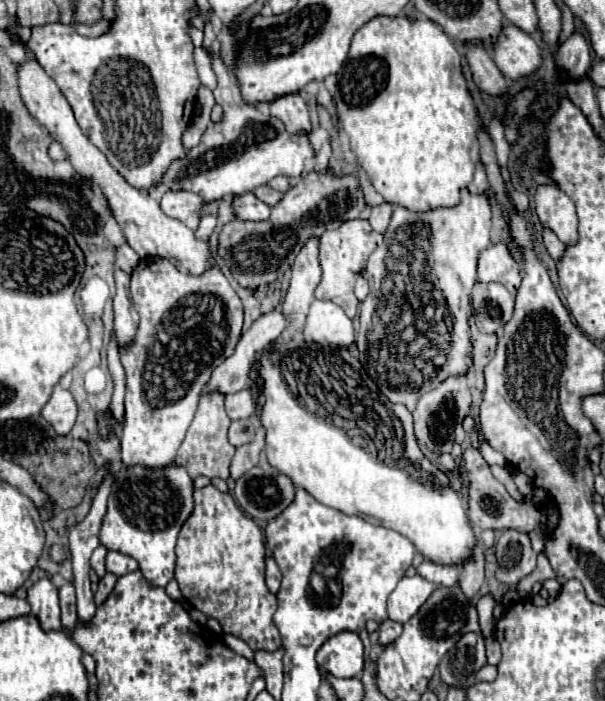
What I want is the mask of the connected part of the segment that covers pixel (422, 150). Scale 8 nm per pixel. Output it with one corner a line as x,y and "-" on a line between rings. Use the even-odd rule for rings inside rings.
378,15
376,19
370,19
352,37
348,59
346,59
344,67
342,67
342,71
338,73
338,85
340,85
340,91
336,95
336,107
340,111
342,129
350,139
350,149
354,151
354,155
358,159
358,165
366,171
366,175
368,175
370,183
374,185
374,189
388,203
402,205
402,207
406,207
410,211
428,211
428,209
436,209
436,207
454,207
454,205
460,203
460,189
470,185
474,165
480,159
480,143
478,143
480,121
478,121
474,99
472,99
472,95
468,91
464,73
462,73
462,57
456,51
452,39
442,31
442,27
438,23
432,23
430,19
424,19
424,17
408,19
406,15
398,15
398,17

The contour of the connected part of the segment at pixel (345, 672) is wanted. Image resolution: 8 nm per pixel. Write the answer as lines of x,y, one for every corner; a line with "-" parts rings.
342,631
330,637
316,655
316,661
322,669
334,677
356,677
364,667
364,649
358,633

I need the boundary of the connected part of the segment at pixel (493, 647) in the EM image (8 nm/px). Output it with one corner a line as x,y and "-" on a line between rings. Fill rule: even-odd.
494,637
485,640
487,664
489,665
498,665
502,657
500,644
494,640

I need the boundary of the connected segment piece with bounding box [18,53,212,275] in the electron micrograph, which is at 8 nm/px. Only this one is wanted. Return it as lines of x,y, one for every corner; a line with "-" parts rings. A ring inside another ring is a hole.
30,53
26,57
26,63
18,69
18,83
20,83
22,101
28,107
30,115
56,137
56,141
68,153
68,159
74,165
74,169
82,177
92,179
92,183
96,183
102,189
102,193
112,209
114,219
118,221
118,225
122,227
122,231
126,235
128,245
142,259
144,257
168,259
172,265
176,265
178,271
184,271
188,275
202,275
204,271
208,271
208,267
212,267
210,243
196,239
196,233
192,229
188,229
184,223
180,223
178,219
166,217
162,213
160,205
146,191
138,191
126,183
126,179
108,163
104,153
100,149
96,149
88,141
86,135
82,135
68,101
64,99
64,95
60,93
56,83
44,73
44,69
36,63
36,59

